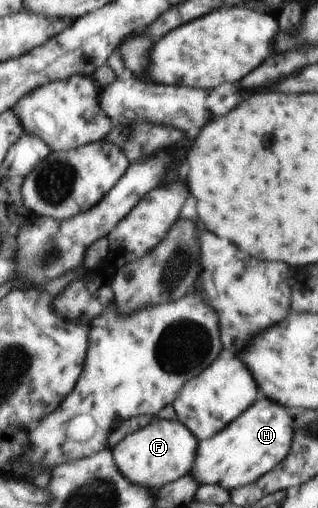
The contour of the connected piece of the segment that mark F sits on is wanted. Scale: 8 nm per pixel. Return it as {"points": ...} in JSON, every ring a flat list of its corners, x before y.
{"points":[[159,420,157,423,151,421,147,425,122,437,119,443,112,447,112,452,114,453,114,460,124,478,135,485,157,490,161,489,162,485,169,484,189,473,191,467,193,467,197,445,198,439,179,420]]}

